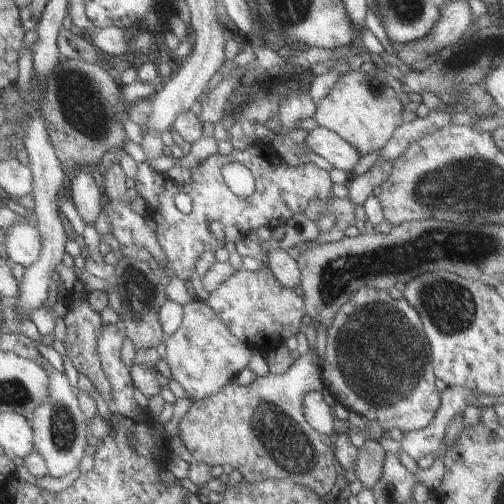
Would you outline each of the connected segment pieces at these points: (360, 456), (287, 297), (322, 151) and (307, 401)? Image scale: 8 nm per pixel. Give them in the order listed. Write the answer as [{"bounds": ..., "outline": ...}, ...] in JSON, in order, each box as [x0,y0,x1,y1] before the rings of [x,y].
[{"bounds":[354,438,385,488],"outline":[[[365,438],[357,450],[354,474],[362,488],[371,488],[381,476],[385,451],[379,441],[371,438]]]},{"bounds":[205,264,305,351],"outline":[[[259,264],[252,271],[235,271],[208,293],[205,304],[250,349],[260,351],[277,347],[286,338],[296,336],[301,329],[301,318],[305,314],[303,300],[293,290],[283,288],[267,264]]]},{"bounds":[302,126,359,174],"outline":[[[316,126],[307,132],[302,142],[307,150],[327,160],[332,168],[341,169],[350,174],[353,166],[359,160],[359,152],[351,144],[339,138],[334,132],[321,126]]]},{"bounds":[301,391,333,435],"outline":[[[321,391],[306,392],[301,400],[301,408],[305,422],[307,422],[315,432],[333,435],[331,408],[323,401]]]}]

